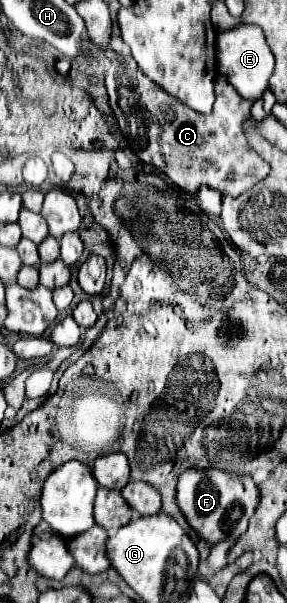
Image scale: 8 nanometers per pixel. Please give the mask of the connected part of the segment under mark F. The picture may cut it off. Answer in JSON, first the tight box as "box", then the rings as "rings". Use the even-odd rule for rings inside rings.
{"box":[176,468,258,544],"rings":[[[190,468],[178,480],[176,500],[190,526],[208,542],[216,544],[226,538],[238,540],[258,506],[258,484],[248,474],[234,474],[218,468]]]}

